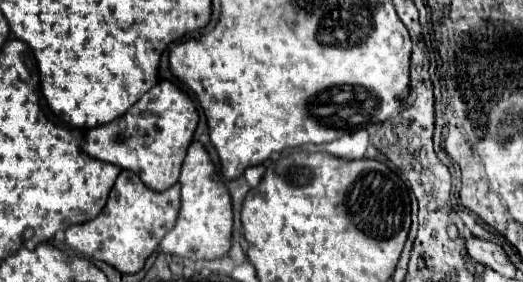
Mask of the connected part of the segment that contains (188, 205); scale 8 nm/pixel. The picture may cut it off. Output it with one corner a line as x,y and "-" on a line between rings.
192,142
186,154
186,160
182,164
182,174
180,174
180,184
182,184
182,206
180,206
180,216
176,220
176,226
162,238
160,248
166,254
176,254
182,258
190,260
216,260
222,258
230,252
232,246
232,200
228,194
228,188
224,186
222,178
216,174
216,168
206,152
206,148
200,142

